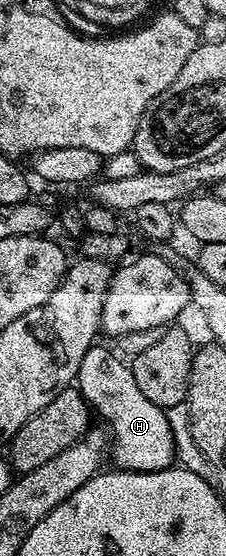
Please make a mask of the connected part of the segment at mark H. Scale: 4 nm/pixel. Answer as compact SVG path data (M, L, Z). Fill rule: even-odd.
M92 345L83 356L75 383L93 411L99 417L110 420L110 458L115 462L113 465L117 469L143 474L169 469L177 449L165 409L152 404L139 391L129 363L111 347L108 349L100 345Z

